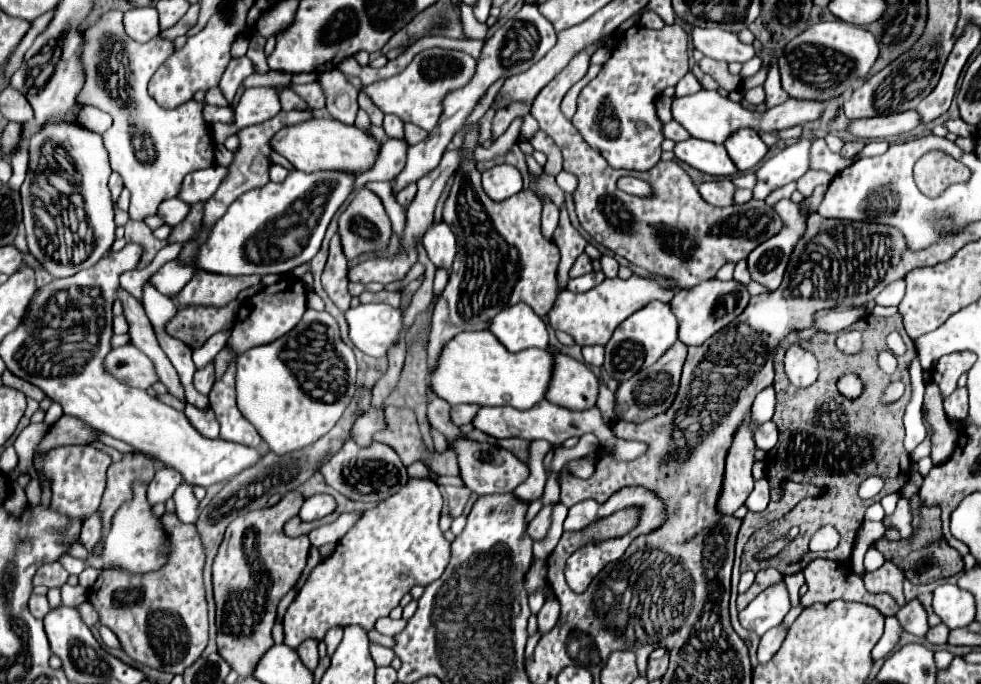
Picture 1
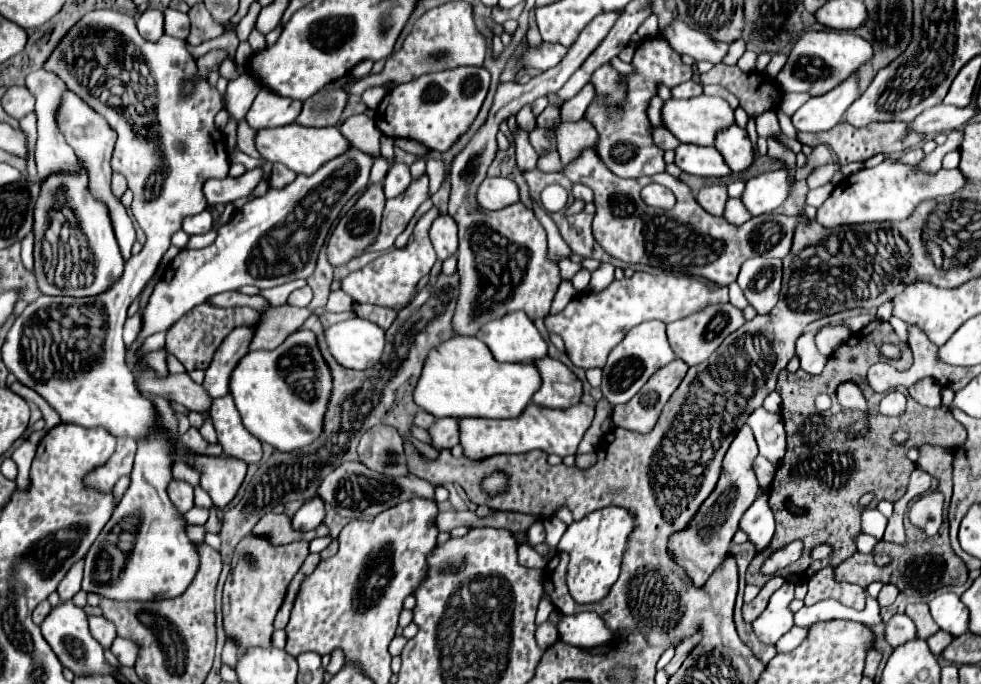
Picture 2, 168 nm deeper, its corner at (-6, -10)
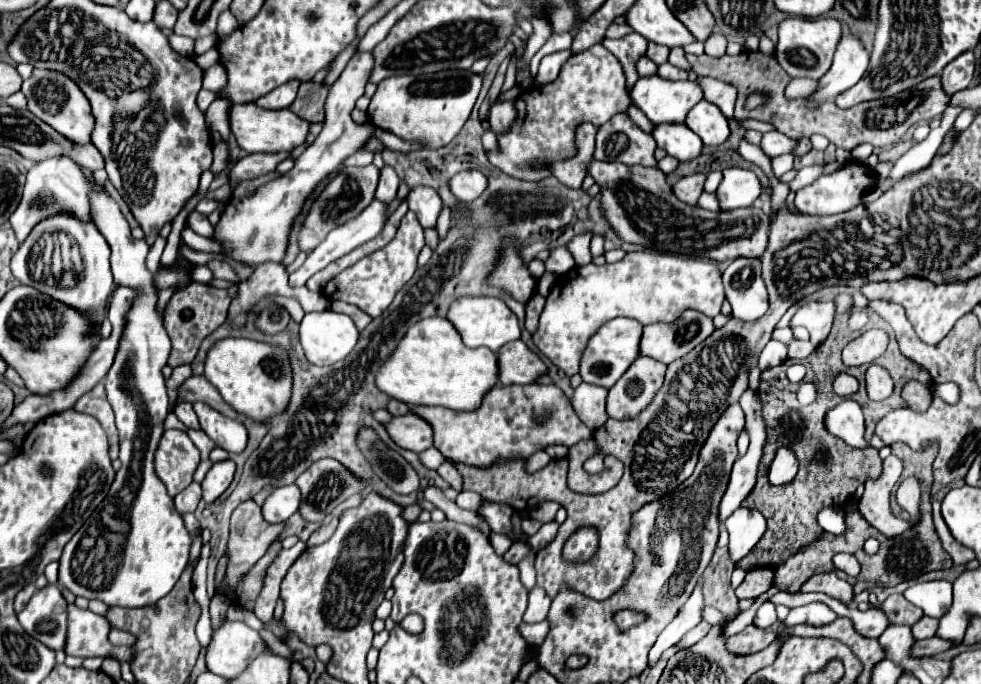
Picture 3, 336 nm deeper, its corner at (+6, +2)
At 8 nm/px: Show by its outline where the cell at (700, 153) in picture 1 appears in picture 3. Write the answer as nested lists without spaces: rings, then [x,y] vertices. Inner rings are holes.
[[[685,124],[657,126],[653,130],[653,138],[659,148],[663,148],[669,156],[677,158],[679,162],[695,160],[703,150],[703,142]]]

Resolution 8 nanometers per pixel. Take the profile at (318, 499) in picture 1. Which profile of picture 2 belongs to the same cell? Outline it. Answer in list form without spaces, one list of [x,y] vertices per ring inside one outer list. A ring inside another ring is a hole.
[[[313,498],[309,502],[305,502],[293,516],[291,516],[291,524],[295,530],[315,530],[325,518],[325,506],[321,498]]]

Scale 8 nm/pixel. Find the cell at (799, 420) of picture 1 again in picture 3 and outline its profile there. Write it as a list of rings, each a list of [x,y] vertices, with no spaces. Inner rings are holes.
[[[837,316],[835,322],[833,322],[833,330],[827,336],[827,340],[807,358],[807,362],[803,362],[807,366],[805,380],[813,380],[815,384],[819,384],[819,394],[821,394],[819,400],[813,402],[811,406],[801,406],[797,402],[797,398],[795,398],[797,384],[789,382],[787,374],[785,374],[787,368],[789,368],[789,362],[783,362],[777,368],[769,368],[769,370],[761,372],[761,386],[759,386],[757,394],[763,400],[763,418],[767,422],[769,438],[767,438],[765,450],[763,450],[763,460],[759,464],[757,484],[755,484],[753,492],[745,498],[743,504],[747,508],[757,508],[767,518],[769,526],[767,526],[767,532],[763,534],[763,538],[755,544],[755,548],[735,564],[737,568],[751,570],[755,566],[767,566],[767,568],[781,566],[791,554],[797,554],[803,546],[807,546],[807,542],[815,542],[815,538],[821,538],[821,534],[825,530],[817,522],[819,510],[833,508],[833,506],[841,508],[855,494],[859,484],[865,484],[867,480],[879,478],[879,474],[883,474],[883,460],[879,458],[877,448],[873,448],[873,446],[851,448],[849,444],[845,444],[843,440],[839,440],[839,438],[835,438],[833,434],[827,432],[827,428],[823,424],[825,412],[829,408],[833,408],[837,402],[843,400],[841,396],[837,396],[833,392],[833,380],[841,372],[849,372],[851,376],[855,376],[859,380],[859,384],[861,384],[859,392],[853,394],[851,398],[857,400],[863,408],[865,426],[867,426],[865,440],[871,440],[875,422],[879,422],[887,412],[903,408],[901,388],[909,378],[919,378],[919,366],[899,352],[895,336],[891,336],[887,352],[877,362],[891,372],[891,378],[895,382],[895,390],[885,402],[871,402],[865,394],[865,368],[867,366],[863,364],[863,366],[857,366],[857,368],[847,368],[841,360],[841,350],[857,334],[861,334],[861,332],[853,332],[853,330],[847,328],[847,316]],[[783,446],[791,448],[795,452],[795,456],[799,460],[799,472],[797,472],[795,480],[791,480],[789,484],[773,486],[773,484],[769,484],[767,472],[769,472],[769,466],[771,466],[775,452]]]

